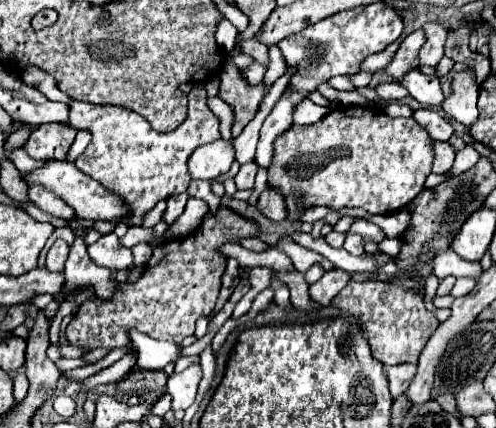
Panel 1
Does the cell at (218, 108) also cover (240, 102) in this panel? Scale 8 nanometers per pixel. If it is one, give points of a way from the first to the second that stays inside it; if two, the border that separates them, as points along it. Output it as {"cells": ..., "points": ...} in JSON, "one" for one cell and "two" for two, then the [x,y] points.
{"cells":"two","points":[[218,96],[223,102],[225,102],[225,104],[227,104],[227,106],[230,106],[232,108],[233,123],[231,126],[231,134],[233,138]]}

